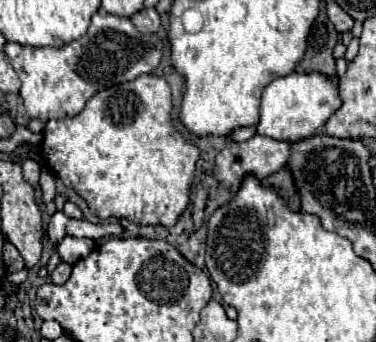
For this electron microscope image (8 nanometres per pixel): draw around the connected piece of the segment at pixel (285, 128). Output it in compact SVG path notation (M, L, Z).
M310 71L310 73L290 73L286 77L278 77L272 83L266 85L262 93L262 103L260 103L260 123L258 123L258 133L266 135L270 139L288 140L290 135L286 133L302 133L302 139L308 139L320 131L320 127L338 111L342 105L340 99L340 81L338 77L328 77L322 75L320 71Z

